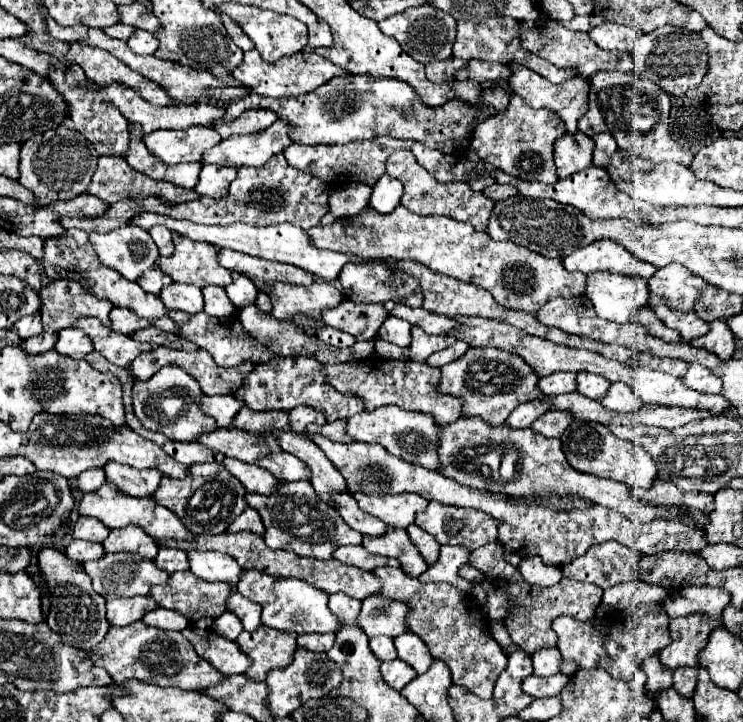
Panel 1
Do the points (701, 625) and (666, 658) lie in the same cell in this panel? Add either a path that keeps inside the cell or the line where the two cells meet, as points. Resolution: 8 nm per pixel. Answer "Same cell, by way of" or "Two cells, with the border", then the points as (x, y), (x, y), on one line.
Same cell, by way of (683, 645), (668, 661)

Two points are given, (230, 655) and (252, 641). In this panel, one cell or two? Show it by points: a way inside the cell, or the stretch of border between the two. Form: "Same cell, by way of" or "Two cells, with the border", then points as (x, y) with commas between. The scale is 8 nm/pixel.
Two cells, with the border (236, 641), (237, 647), (251, 660), (250, 667), (244, 675)

